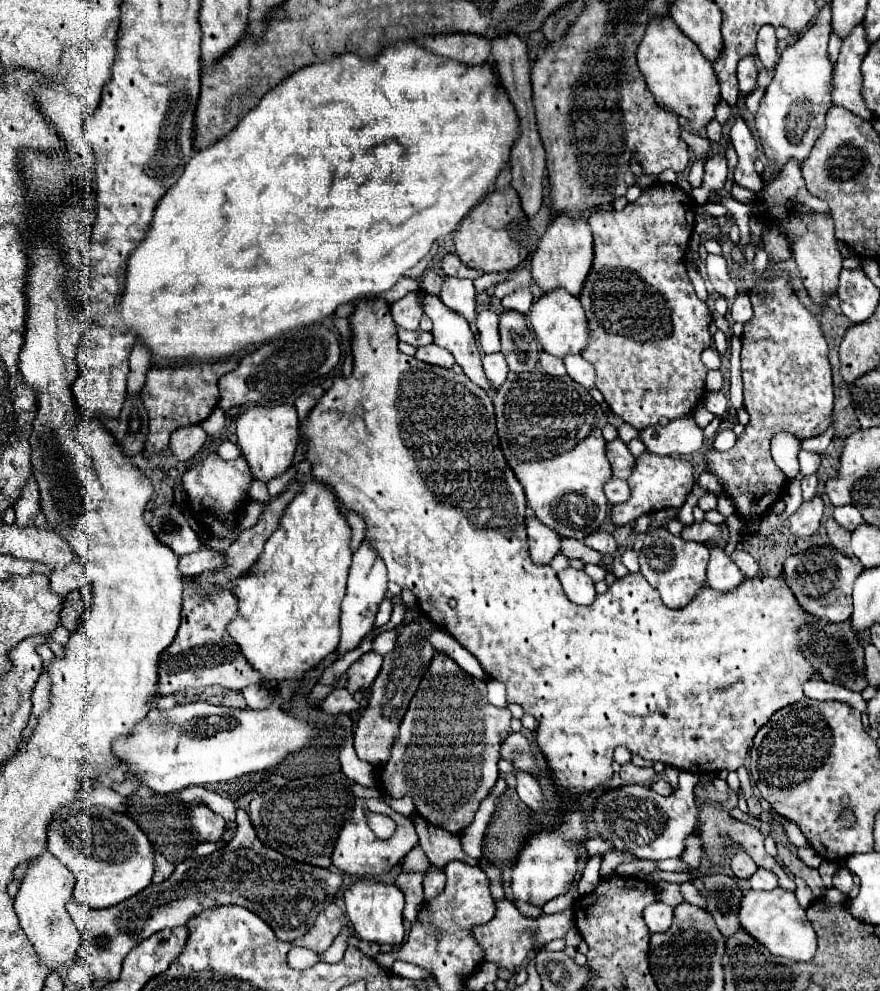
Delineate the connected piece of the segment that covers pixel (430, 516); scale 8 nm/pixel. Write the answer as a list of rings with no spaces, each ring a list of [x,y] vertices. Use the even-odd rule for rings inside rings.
[[[362,297],[354,303],[354,311],[350,315],[350,345],[352,345],[352,359],[354,359],[354,371],[350,377],[338,377],[334,379],[334,385],[322,395],[318,405],[310,411],[306,421],[300,425],[300,433],[308,439],[308,453],[306,459],[312,461],[312,475],[336,489],[338,499],[344,503],[348,511],[358,513],[364,523],[366,523],[366,541],[378,551],[380,559],[384,559],[388,579],[398,583],[400,587],[410,589],[418,603],[420,609],[430,615],[430,619],[442,627],[446,633],[450,633],[464,649],[476,655],[480,665],[484,667],[486,675],[492,679],[498,679],[506,683],[508,689],[508,701],[518,703],[526,713],[530,713],[536,721],[536,743],[546,759],[550,777],[554,779],[554,789],[560,797],[560,811],[562,811],[562,823],[558,827],[540,831],[532,835],[526,843],[524,849],[520,849],[516,863],[512,867],[510,883],[512,883],[512,893],[514,899],[526,901],[532,905],[542,907],[550,899],[564,895],[576,875],[578,869],[578,859],[580,859],[580,845],[588,839],[588,829],[586,829],[586,817],[584,817],[584,805],[582,801],[596,789],[606,785],[606,781],[612,779],[612,753],[618,745],[632,749],[634,755],[640,755],[646,761],[660,761],[664,765],[684,769],[690,773],[696,773],[698,777],[706,773],[716,773],[720,769],[726,771],[736,771],[740,765],[744,765],[748,749],[752,745],[754,735],[762,725],[768,723],[770,715],[774,711],[780,711],[782,707],[790,703],[798,703],[804,693],[802,693],[802,683],[810,679],[816,671],[810,665],[810,661],[802,655],[800,641],[798,641],[798,631],[804,625],[816,623],[810,613],[802,611],[800,603],[794,599],[794,593],[786,583],[780,579],[772,577],[762,577],[758,579],[746,579],[738,591],[730,593],[720,593],[720,591],[710,591],[710,587],[700,589],[700,593],[692,599],[690,605],[684,609],[670,609],[662,603],[658,591],[642,579],[642,573],[628,573],[622,579],[616,579],[612,587],[604,595],[596,595],[594,603],[590,607],[582,607],[572,603],[554,573],[552,567],[538,567],[532,563],[528,555],[528,537],[526,537],[526,499],[524,499],[524,489],[510,471],[500,443],[496,435],[496,417],[494,417],[494,405],[490,395],[474,385],[470,379],[466,379],[464,373],[456,375],[452,369],[442,369],[436,365],[428,365],[418,361],[416,357],[404,355],[398,349],[398,337],[396,337],[396,327],[390,317],[390,305],[382,297]],[[454,599],[456,607],[450,607],[448,601]]]

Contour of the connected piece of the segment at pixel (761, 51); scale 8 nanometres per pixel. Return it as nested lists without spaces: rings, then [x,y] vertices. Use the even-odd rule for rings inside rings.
[[[764,25],[758,31],[758,41],[756,41],[756,53],[760,57],[760,61],[764,63],[766,69],[774,69],[776,65],[776,31],[772,25]]]

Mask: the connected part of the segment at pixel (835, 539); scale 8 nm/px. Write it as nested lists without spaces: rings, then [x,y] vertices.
[[[828,519],[828,521],[826,521],[826,533],[828,533],[830,543],[832,543],[840,553],[844,553],[844,555],[848,555],[848,557],[854,557],[854,553],[850,551],[850,533],[848,533],[844,527],[840,527],[834,519]]]

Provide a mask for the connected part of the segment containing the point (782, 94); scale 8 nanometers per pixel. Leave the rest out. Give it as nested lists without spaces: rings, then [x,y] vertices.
[[[830,5],[820,9],[816,21],[808,31],[780,55],[776,75],[766,89],[756,113],[758,135],[762,139],[764,155],[772,161],[774,171],[780,173],[790,159],[804,161],[810,155],[818,135],[824,131],[824,115],[832,105],[832,63],[828,61],[830,39]]]

